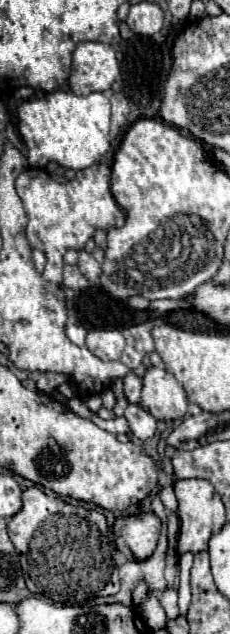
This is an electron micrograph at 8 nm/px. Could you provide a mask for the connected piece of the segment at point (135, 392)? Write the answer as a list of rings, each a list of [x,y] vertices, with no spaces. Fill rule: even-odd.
[[[130,371],[126,377],[124,377],[124,395],[130,403],[138,403],[140,401],[140,391],[142,391],[142,379]]]

